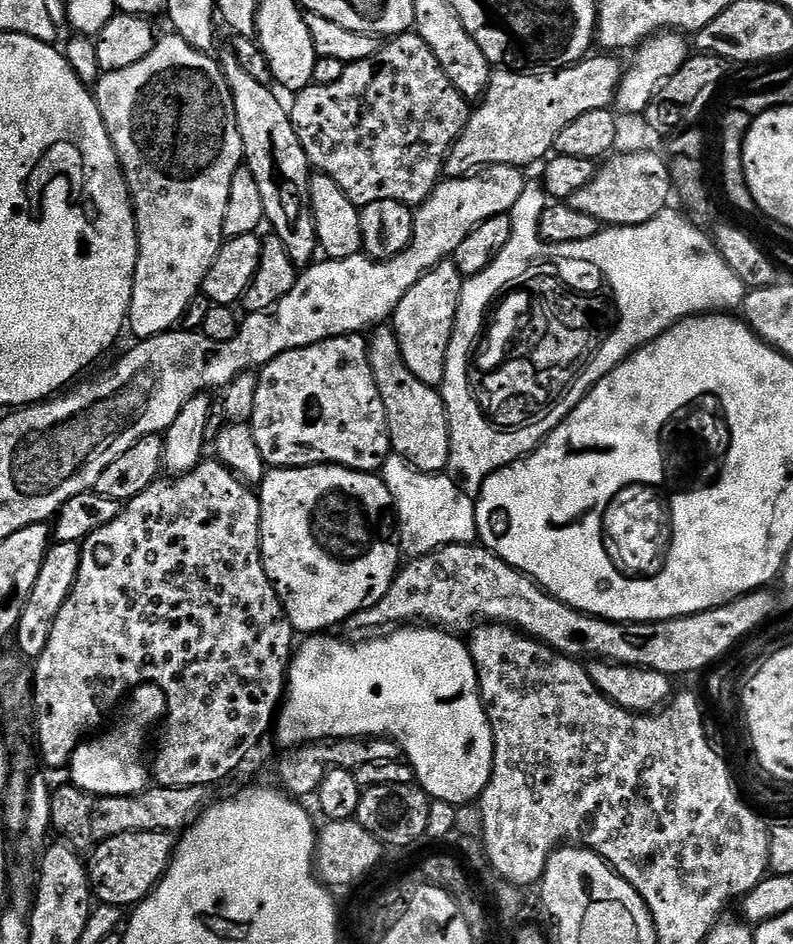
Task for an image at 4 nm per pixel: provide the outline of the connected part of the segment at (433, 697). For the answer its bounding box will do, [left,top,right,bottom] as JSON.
[274,626,494,805]

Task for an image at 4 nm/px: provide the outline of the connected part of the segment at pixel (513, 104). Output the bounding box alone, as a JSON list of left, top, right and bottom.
[443,55,622,178]

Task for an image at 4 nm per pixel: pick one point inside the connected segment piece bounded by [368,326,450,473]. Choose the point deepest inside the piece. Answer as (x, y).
(416, 415)

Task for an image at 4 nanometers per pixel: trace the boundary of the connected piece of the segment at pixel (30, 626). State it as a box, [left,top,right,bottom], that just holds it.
[14,542,81,662]

